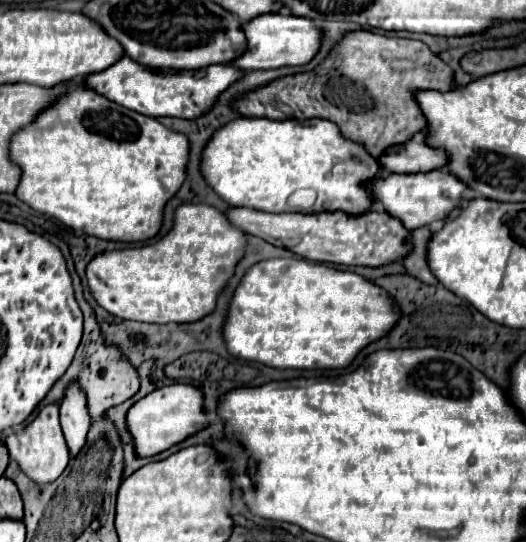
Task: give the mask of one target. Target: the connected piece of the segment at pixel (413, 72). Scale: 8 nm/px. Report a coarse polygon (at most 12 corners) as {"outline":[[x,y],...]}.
{"outline":[[346,33],[310,73],[244,95],[246,117],[328,119],[382,157],[452,91],[422,41]]}

